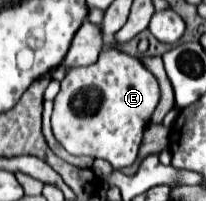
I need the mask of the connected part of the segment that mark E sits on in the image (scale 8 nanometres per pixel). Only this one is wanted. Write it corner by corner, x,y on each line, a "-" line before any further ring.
117,49
101,51
97,63
89,67
69,69
65,79
61,81
61,91
55,97
55,107
51,115
51,127
55,139
71,153
71,155
87,155
93,159
105,159
111,163
115,171
129,167
135,163
139,155
139,147
143,141
143,133
151,123
153,111
159,105
159,83
155,75
137,59

